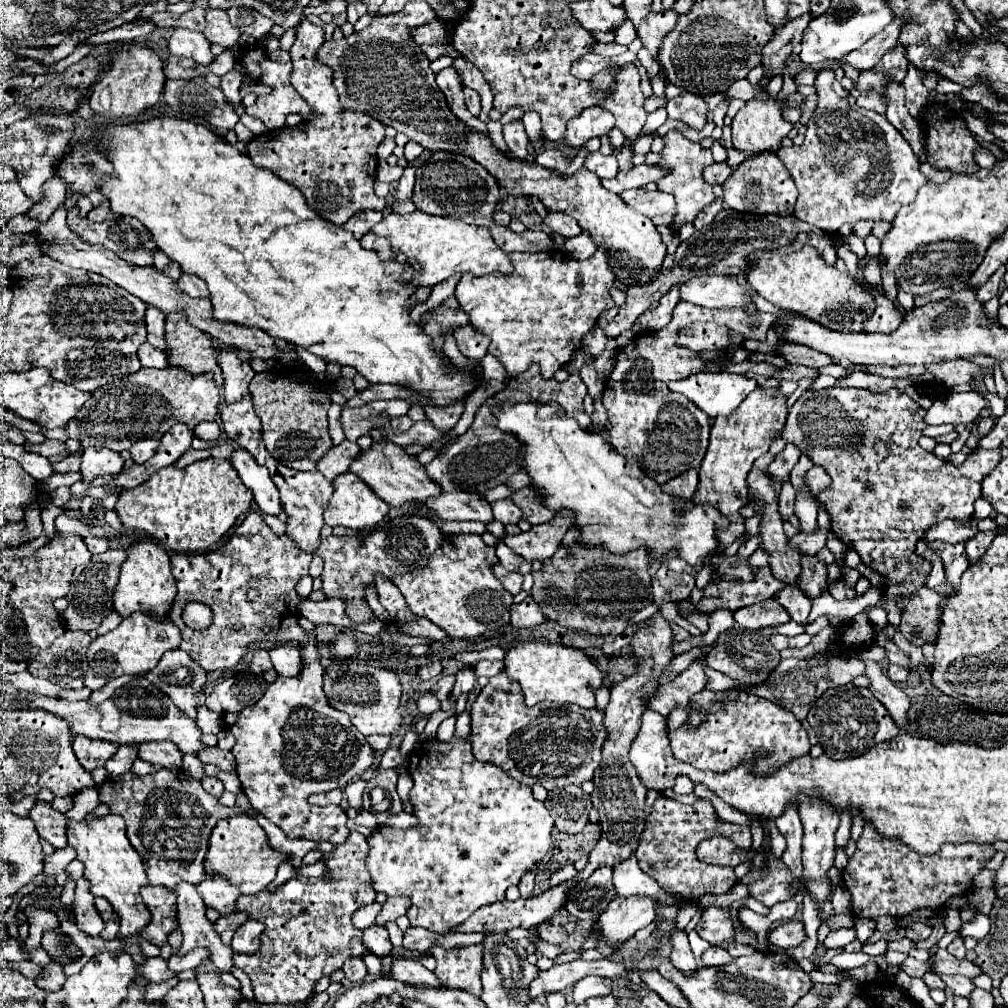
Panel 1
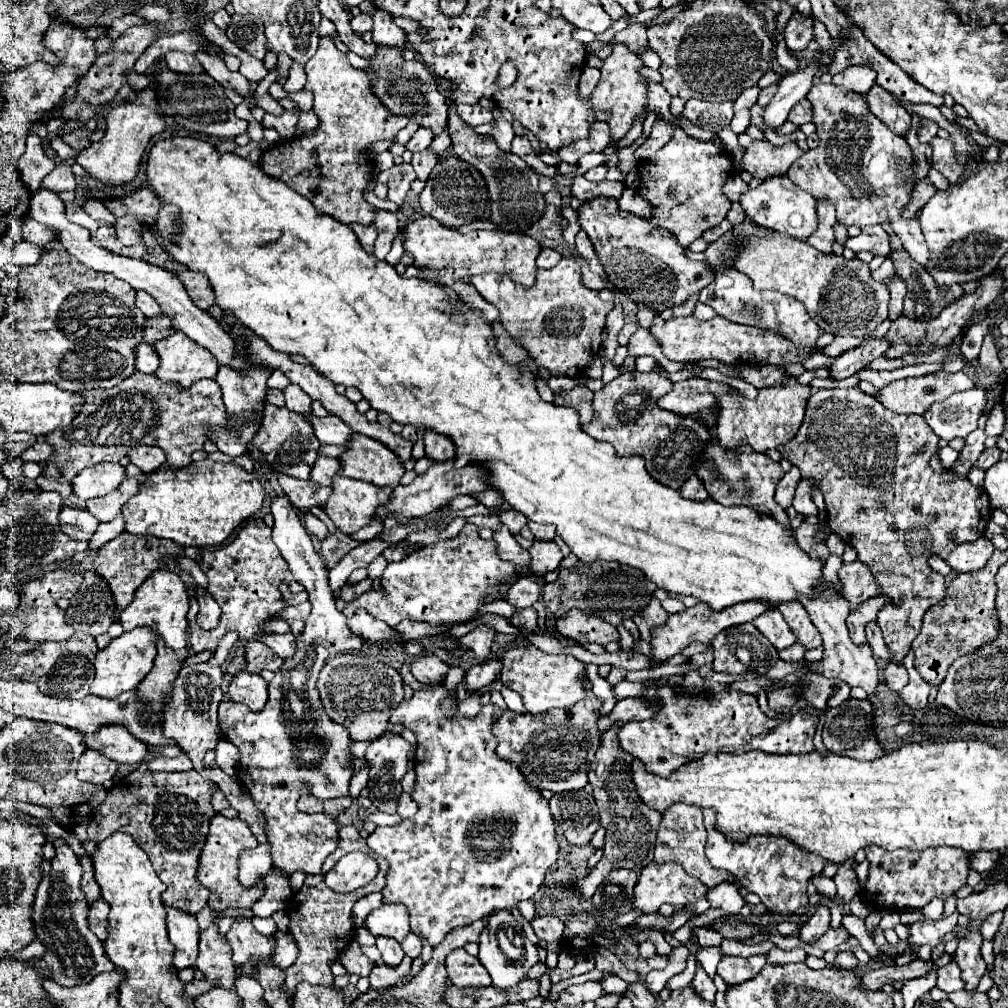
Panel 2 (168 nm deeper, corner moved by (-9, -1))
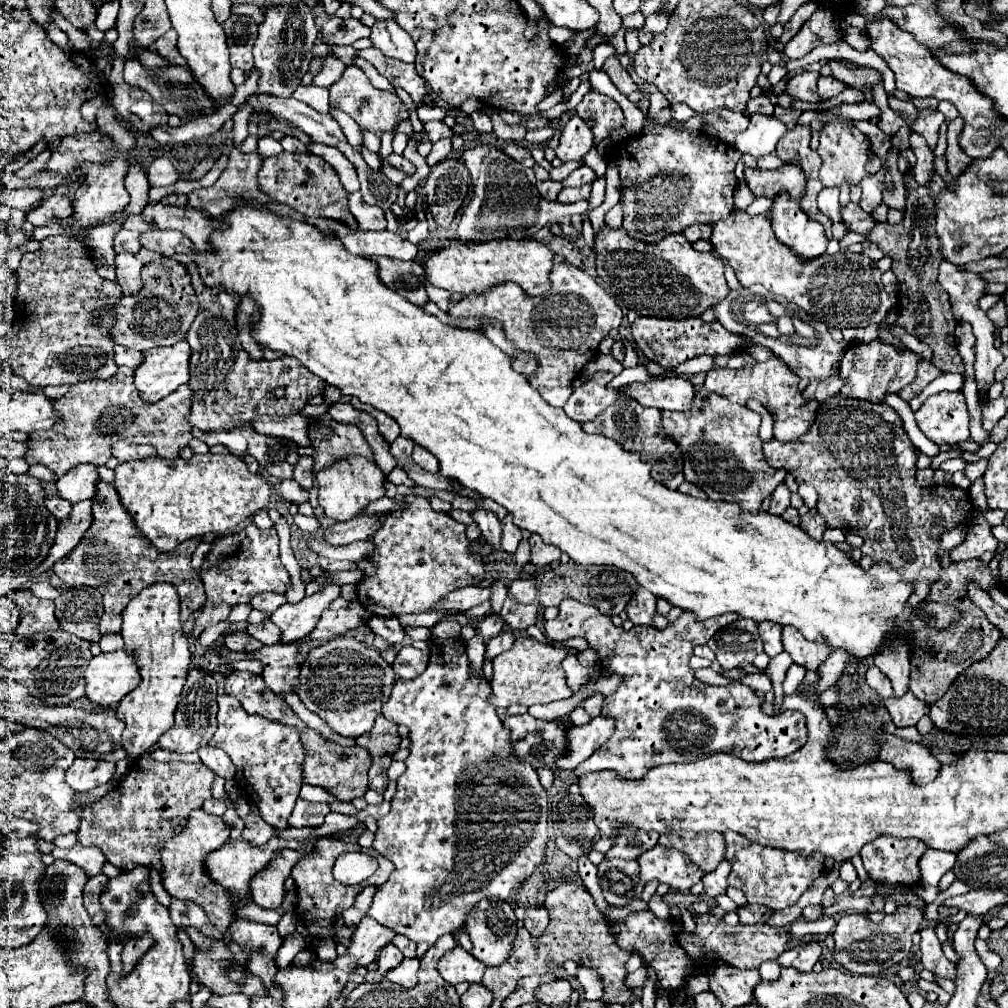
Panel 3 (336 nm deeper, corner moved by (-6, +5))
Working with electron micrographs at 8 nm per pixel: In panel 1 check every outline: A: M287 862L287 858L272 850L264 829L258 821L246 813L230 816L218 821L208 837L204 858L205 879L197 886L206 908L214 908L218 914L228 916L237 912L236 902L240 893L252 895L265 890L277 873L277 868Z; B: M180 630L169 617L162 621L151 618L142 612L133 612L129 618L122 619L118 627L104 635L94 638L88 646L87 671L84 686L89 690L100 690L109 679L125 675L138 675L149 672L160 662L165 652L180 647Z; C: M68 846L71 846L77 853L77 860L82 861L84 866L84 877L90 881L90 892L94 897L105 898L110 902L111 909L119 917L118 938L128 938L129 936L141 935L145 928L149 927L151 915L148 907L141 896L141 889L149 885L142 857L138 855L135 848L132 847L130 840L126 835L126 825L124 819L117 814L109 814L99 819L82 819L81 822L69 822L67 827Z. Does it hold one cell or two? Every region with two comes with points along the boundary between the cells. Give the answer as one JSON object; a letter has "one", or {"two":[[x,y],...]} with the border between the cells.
{"A":{"two":[[206,875],[220,876],[241,892]]},"B":"one","C":"one"}

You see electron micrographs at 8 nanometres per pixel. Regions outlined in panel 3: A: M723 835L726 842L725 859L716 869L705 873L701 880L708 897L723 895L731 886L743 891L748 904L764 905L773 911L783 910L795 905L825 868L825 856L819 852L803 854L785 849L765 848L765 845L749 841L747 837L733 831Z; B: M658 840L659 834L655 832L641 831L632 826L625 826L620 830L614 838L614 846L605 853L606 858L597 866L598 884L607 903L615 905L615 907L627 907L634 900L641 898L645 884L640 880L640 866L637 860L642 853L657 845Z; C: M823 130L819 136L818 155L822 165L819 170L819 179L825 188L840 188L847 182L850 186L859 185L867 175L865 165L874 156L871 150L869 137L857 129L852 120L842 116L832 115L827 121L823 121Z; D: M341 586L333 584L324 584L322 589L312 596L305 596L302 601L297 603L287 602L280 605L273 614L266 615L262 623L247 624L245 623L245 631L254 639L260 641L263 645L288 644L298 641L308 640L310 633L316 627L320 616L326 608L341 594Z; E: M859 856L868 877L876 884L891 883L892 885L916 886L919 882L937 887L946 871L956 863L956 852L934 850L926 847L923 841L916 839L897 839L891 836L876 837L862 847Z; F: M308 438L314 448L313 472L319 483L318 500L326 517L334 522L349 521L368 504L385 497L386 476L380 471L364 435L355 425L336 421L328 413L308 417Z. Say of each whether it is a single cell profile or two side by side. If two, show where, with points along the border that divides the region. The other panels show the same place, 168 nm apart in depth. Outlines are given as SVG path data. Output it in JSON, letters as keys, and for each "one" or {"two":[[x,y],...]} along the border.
{"A":{"two":[[725,857],[730,866],[726,879],[729,885]]},"B":{"two":[[606,858],[619,857],[636,860]]},"C":"one","D":{"two":[[270,615],[270,620],[280,631],[280,641]]},"E":{"two":[[926,847],[917,861],[920,881]]},"F":{"two":[[374,462],[360,455],[351,455],[338,459],[330,466],[314,473]]}}

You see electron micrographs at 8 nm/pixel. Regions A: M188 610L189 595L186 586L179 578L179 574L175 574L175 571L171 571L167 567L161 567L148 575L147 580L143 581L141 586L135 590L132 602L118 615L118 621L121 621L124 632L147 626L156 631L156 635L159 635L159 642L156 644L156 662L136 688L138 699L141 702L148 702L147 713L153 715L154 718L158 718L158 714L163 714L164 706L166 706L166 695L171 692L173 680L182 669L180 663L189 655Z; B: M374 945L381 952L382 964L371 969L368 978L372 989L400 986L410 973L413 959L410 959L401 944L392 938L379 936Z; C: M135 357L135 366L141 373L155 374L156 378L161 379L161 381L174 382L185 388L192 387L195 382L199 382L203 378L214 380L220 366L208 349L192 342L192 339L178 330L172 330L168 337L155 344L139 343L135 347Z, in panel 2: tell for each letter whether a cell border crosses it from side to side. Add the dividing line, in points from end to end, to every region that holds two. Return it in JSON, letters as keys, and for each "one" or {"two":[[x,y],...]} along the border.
{"A":"one","B":{"two":[[405,953],[400,962],[395,966],[382,964]]},"C":{"two":[[153,344],[154,351],[159,359],[158,368],[154,373]]}}

